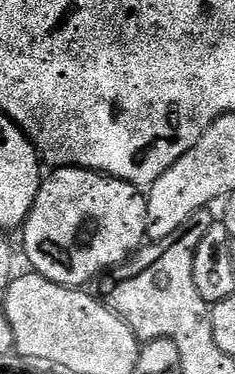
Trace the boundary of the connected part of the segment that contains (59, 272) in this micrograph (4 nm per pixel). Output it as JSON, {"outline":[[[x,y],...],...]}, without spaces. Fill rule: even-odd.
{"outline":[[[55,167],[54,173],[47,175],[42,181],[40,190],[36,194],[36,202],[32,206],[32,210],[28,214],[26,223],[21,229],[22,248],[26,251],[26,260],[31,264],[33,271],[37,275],[48,278],[52,282],[56,282],[65,288],[81,289],[86,286],[89,280],[97,278],[101,272],[109,273],[111,270],[118,268],[121,264],[126,263],[139,248],[147,243],[146,235],[146,192],[137,184],[130,184],[127,180],[118,180],[114,176],[108,176],[101,172],[91,172],[88,168],[63,168]]]}

